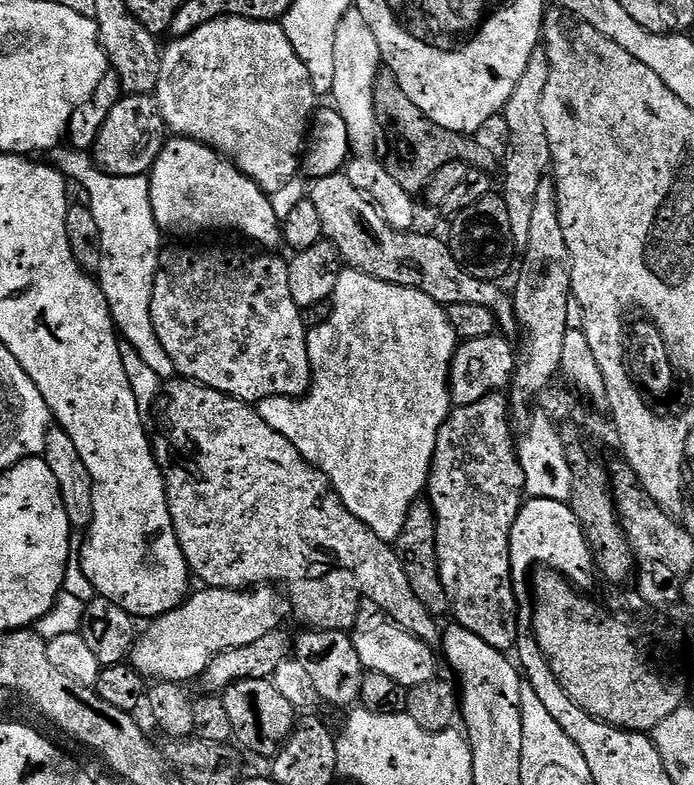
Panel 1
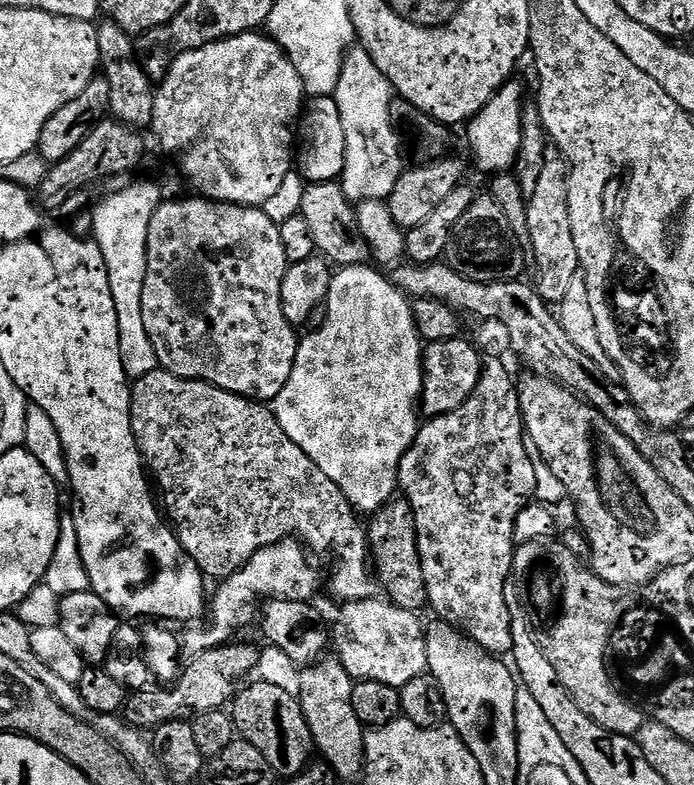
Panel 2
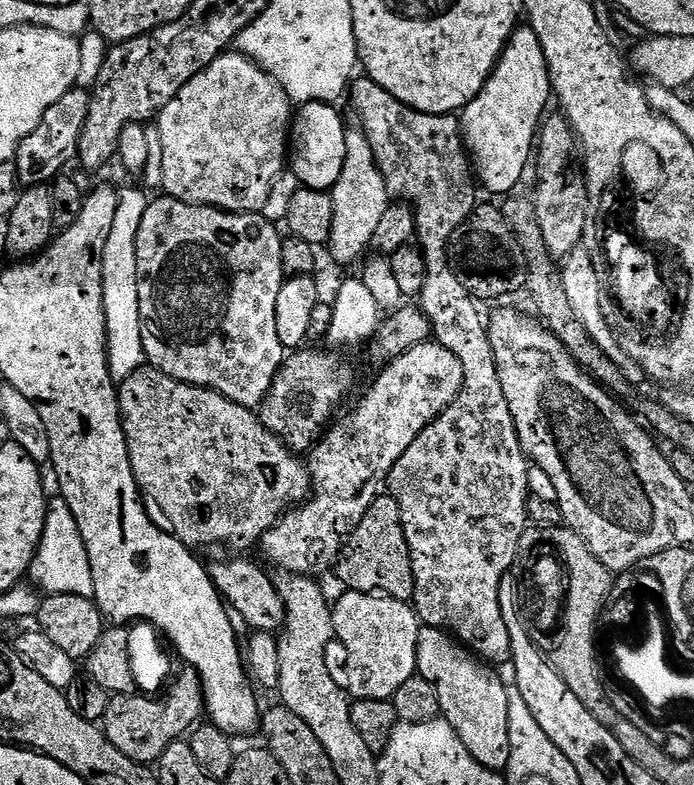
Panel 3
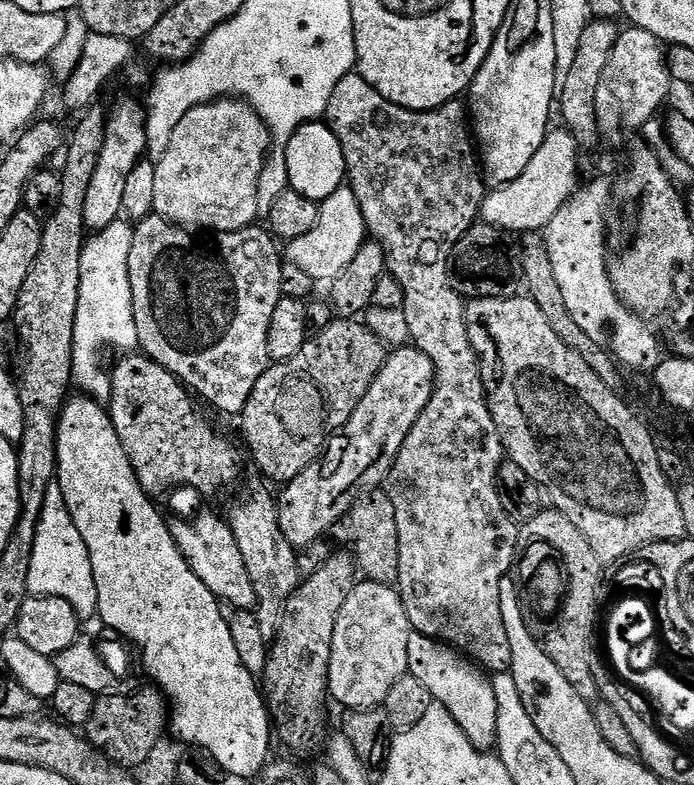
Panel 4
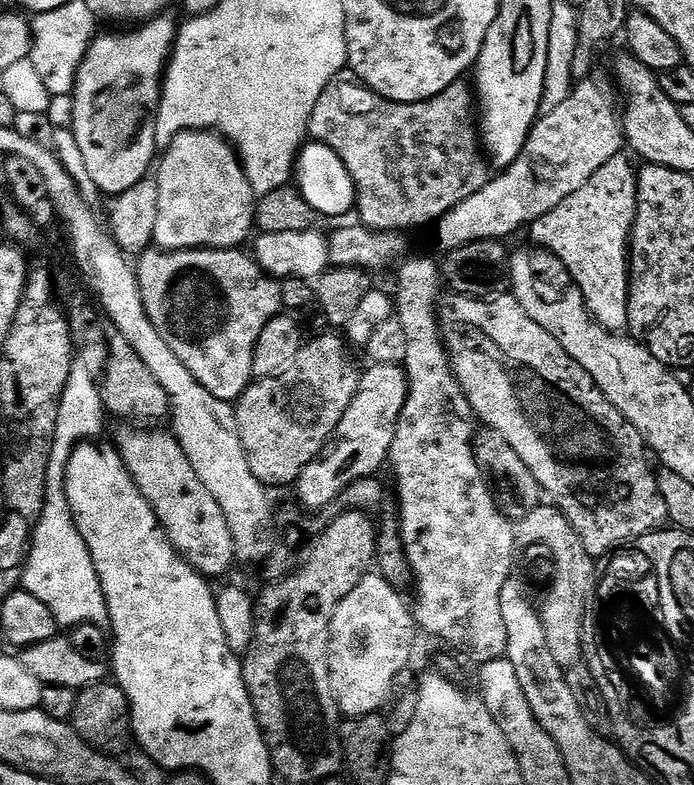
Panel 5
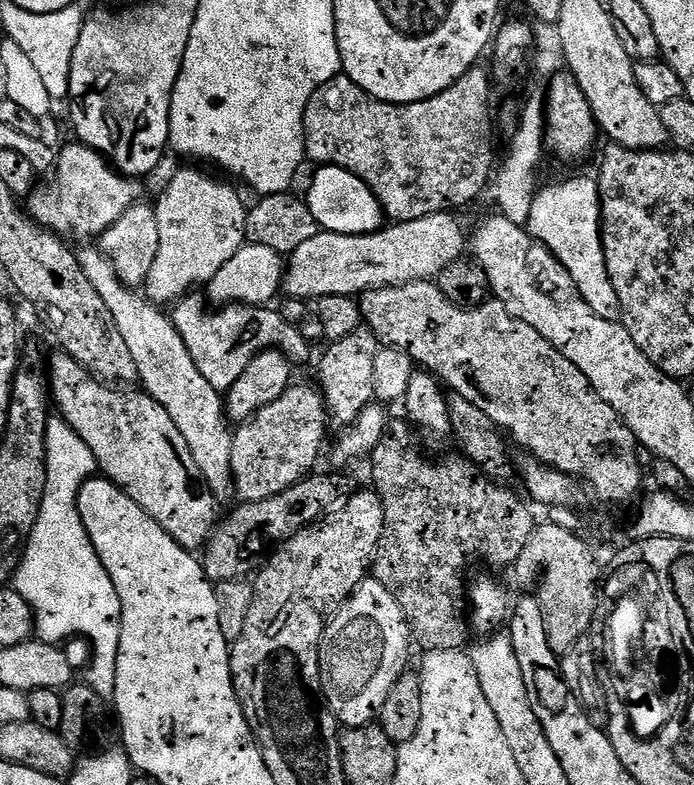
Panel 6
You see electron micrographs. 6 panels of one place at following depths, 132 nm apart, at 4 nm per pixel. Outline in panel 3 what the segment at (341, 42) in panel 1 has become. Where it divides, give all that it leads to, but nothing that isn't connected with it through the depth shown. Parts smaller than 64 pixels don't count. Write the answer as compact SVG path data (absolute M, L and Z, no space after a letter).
M359 127L348 128L346 134L346 162L338 182L330 190L332 197L332 256L340 264L352 264L364 251L369 251L374 230L386 214L390 197L388 187L376 165L374 149L368 136Z

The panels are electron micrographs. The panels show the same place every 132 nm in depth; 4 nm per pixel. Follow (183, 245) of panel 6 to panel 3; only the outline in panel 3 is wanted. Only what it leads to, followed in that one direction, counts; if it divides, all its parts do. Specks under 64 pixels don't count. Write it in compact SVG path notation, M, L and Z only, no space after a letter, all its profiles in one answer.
M229 50L217 56L206 70L202 70L160 112L158 125L160 124L160 140L158 136L158 164L160 160L160 184L163 195L173 196L176 200L190 202L198 206L210 206L221 208L223 212L260 212L266 206L266 198L270 198L270 186L280 177L281 172L286 168L286 157L290 152L290 125L294 119L294 105L288 95L278 86L276 79L269 72L260 69L255 60L244 56L238 50Z

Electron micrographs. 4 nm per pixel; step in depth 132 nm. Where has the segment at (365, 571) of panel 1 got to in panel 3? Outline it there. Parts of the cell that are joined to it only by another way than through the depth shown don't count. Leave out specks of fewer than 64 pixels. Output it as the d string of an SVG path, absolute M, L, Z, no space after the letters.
M151 366L139 368L137 372L130 374L130 378L122 381L118 388L118 395L120 398L120 421L126 438L130 466L140 491L140 499L144 502L144 508L147 510L148 516L162 531L170 534L178 542L182 542L187 548L201 550L200 548L212 548L215 544L221 544L224 548L248 548L251 544L252 547L259 545L262 537L289 508L308 499L312 477L308 474L305 461L292 449L287 448L273 432L266 430L266 426L253 409L238 406L238 402L230 402L230 398L217 392L211 392L208 388L199 388L193 384L178 382Z

